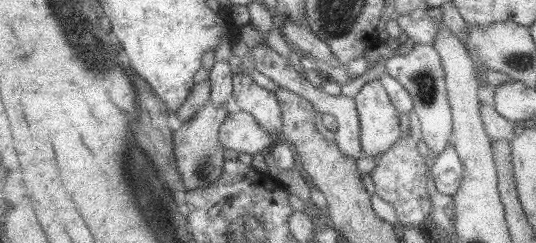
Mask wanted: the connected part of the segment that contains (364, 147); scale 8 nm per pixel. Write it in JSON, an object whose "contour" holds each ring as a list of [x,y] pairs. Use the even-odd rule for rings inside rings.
{"contour":[[[379,79],[351,89],[358,114],[360,149],[366,156],[383,154],[400,136],[398,112]]]}

